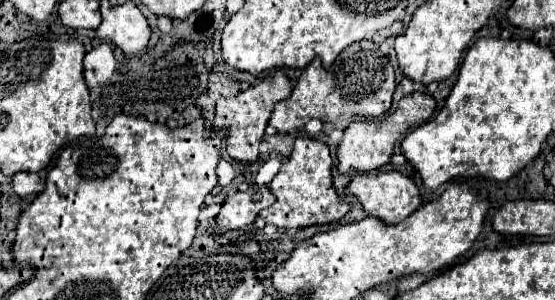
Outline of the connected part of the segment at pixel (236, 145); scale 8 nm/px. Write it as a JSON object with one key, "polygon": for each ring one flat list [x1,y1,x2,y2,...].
{"polygon":[[273,69,261,83,249,87,247,91,241,91,235,97,219,99,217,111,215,111,215,129,227,129,227,153,235,161,257,161,259,155,259,143,265,135,267,121,271,117,273,105,281,99,287,99,291,95,291,83,283,69]]}

